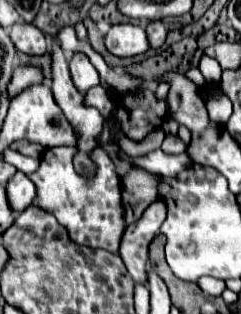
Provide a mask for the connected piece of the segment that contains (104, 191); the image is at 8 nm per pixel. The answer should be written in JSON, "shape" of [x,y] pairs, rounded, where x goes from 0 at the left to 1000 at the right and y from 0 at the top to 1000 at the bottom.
{"shape":[[[232,465],[174,484],[158,541],[116,554],[149,592],[158,656],[232,688],[241,713],[274,726],[299,771],[481,803],[515,739],[515,675],[498,650],[498,567],[481,554],[473,516],[456,497],[440,497],[440,478],[407,465],[407,478],[373,484],[382,516],[398,522],[398,554],[365,567],[307,541],[307,490],[307,465]]]}

